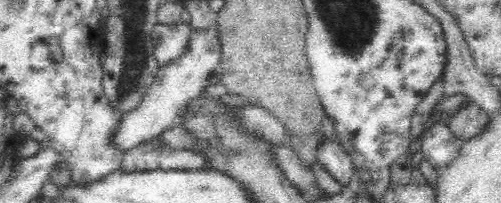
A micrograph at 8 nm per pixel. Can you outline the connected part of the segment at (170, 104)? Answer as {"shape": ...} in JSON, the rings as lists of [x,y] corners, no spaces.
{"shape":[[[214,27],[205,30],[195,30],[188,50],[181,57],[173,58],[158,70],[155,83],[141,100],[136,110],[129,112],[124,117],[124,122],[117,132],[117,143],[119,147],[129,150],[144,140],[151,139],[174,125],[177,114],[185,108],[184,104],[208,85],[220,83],[219,60],[221,52],[217,34]]]}

